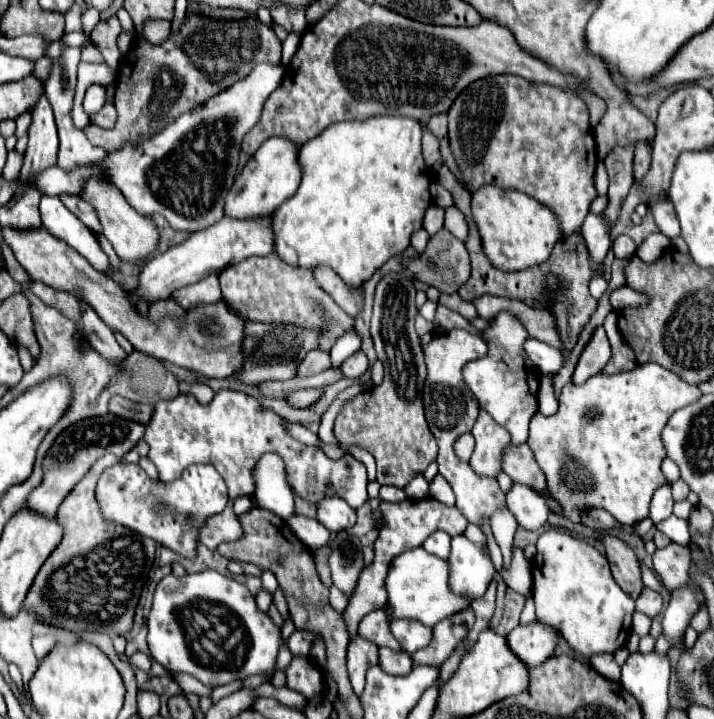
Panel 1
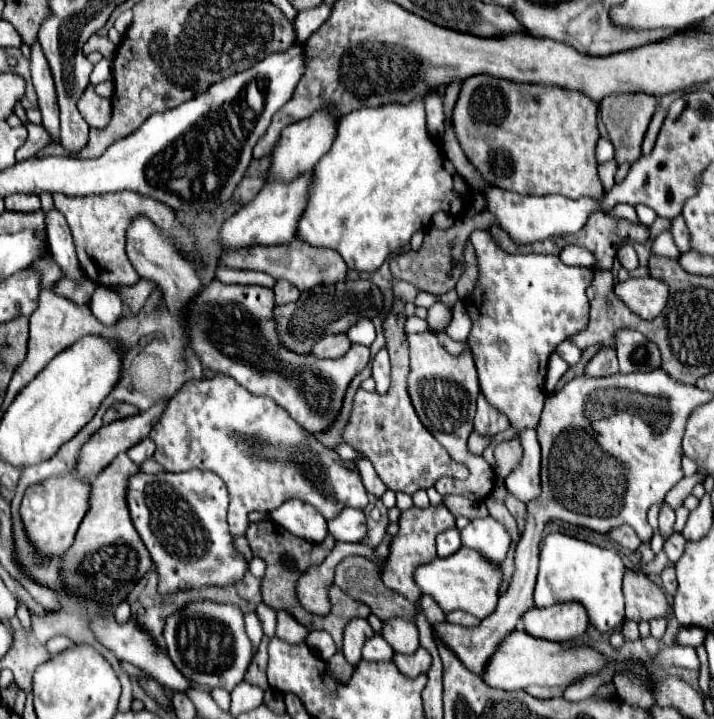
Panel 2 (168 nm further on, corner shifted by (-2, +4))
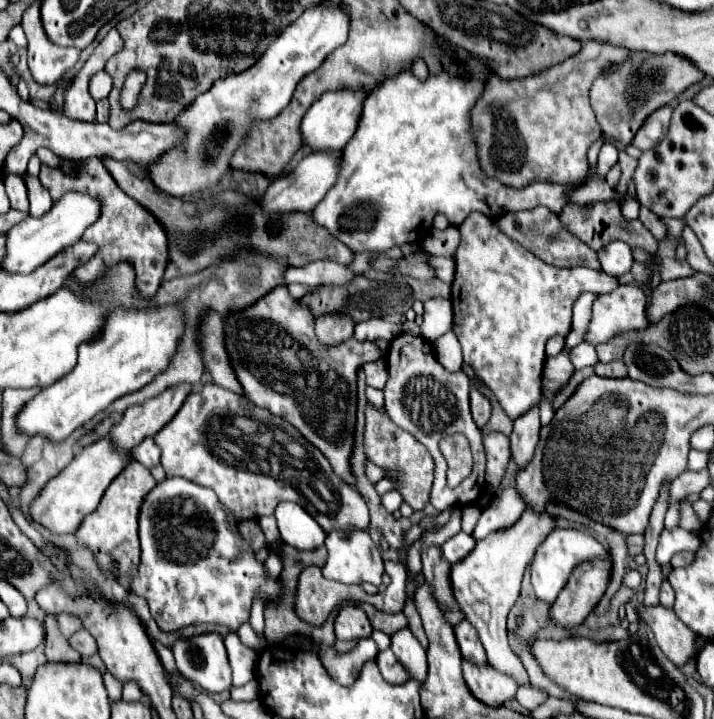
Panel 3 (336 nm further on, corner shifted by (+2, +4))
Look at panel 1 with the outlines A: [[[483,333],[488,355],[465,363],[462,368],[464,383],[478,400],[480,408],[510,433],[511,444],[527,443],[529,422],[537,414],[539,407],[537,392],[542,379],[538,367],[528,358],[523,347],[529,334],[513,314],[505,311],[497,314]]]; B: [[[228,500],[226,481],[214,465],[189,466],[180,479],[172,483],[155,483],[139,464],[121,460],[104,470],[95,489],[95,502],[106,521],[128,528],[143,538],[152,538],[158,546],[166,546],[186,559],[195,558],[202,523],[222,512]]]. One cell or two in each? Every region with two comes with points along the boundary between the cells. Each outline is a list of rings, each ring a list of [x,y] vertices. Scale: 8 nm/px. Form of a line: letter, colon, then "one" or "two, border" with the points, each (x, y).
A: one
B: one

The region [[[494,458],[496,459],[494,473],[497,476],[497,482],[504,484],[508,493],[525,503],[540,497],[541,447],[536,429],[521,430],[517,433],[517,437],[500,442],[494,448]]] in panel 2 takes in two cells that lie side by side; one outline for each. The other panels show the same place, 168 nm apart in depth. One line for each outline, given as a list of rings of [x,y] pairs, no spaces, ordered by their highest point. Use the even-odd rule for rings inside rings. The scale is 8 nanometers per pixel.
[[[524,429],[517,433],[523,456],[512,473],[501,482],[508,493],[522,502],[530,502],[540,497],[541,447],[536,429]]]
[[[518,437],[504,440],[494,448],[494,458],[496,459],[494,473],[498,483],[505,481],[505,478],[516,468],[522,456],[522,446]]]

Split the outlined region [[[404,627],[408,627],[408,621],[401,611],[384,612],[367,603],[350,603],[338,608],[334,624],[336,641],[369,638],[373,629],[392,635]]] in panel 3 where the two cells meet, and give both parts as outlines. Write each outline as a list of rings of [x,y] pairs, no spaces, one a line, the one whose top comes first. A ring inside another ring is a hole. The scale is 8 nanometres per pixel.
[[[350,603],[338,608],[334,629],[336,641],[351,641],[371,637],[373,626],[362,607]]]
[[[357,603],[356,605],[362,607],[373,629],[381,630],[385,634],[392,635],[393,632],[408,627],[408,621],[406,621],[406,617],[404,617],[401,611],[395,613],[384,612],[377,610],[372,604],[367,603]]]

